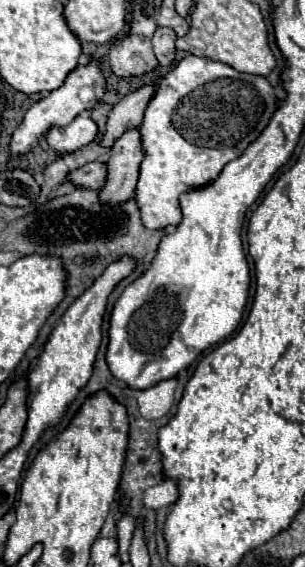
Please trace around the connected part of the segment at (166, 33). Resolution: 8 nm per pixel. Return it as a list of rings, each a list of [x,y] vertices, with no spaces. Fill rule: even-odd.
[[[159,27],[153,35],[153,51],[161,65],[171,65],[175,59],[175,31],[169,27]]]

